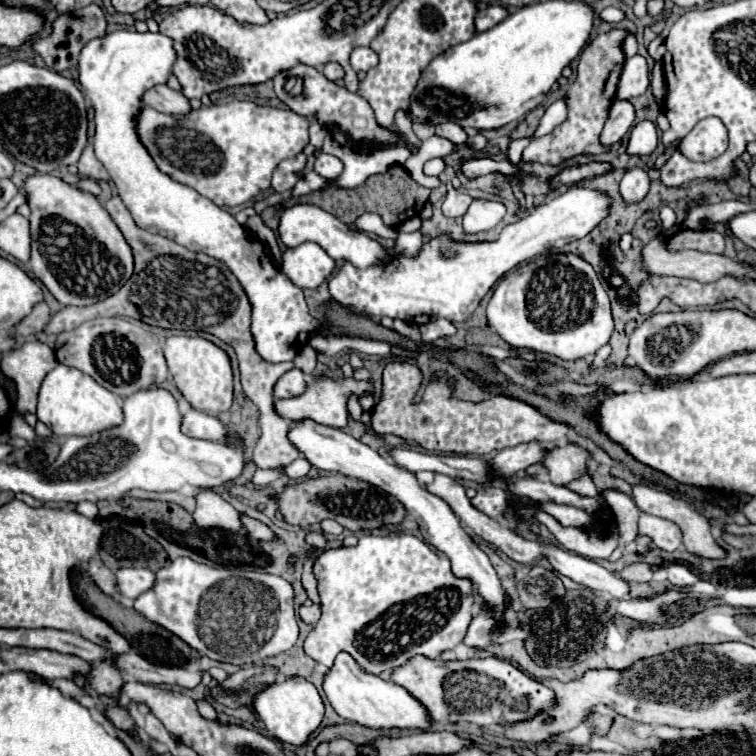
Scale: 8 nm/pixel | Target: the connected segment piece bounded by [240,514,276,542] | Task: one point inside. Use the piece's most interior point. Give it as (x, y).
(255, 528)

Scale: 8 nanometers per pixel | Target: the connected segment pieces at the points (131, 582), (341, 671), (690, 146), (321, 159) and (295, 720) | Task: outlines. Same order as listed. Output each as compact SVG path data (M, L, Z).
M120 568L114 572L118 580L118 590L124 598L138 598L144 594L144 590L150 590L156 584L156 576L150 570L144 568Z
M346 652L338 654L334 668L326 674L324 692L330 704L334 706L334 710L338 712L338 716L350 722L356 722L364 728L422 730L422 732L432 730L432 716L428 714L428 710L424 710L424 706L420 706L420 702L416 702L416 698L412 698L412 694L408 694L408 690L404 690L402 686L396 686L394 682L386 682L378 676L362 672L358 664Z
M720 118L700 120L680 144L680 152L692 162L710 162L724 150L728 150L728 130Z
M320 154L314 162L314 172L320 174L322 178L338 178L342 174L342 162L334 154Z
M286 678L286 680L278 680L274 686L266 688L264 692L260 692L258 696L254 696L252 700L254 710L258 712L258 716L262 718L262 722L266 724L268 732L278 740L292 744L292 746L302 746L308 742L310 734L314 734L322 720L324 720L324 702L322 696L318 694L318 690L302 680L302 678Z

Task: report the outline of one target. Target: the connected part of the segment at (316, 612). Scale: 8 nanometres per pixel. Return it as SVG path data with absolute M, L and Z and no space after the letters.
M312 604L312 606L300 606L298 608L298 614L300 614L300 618L306 624L312 624L314 626L320 620L320 606L316 606L316 604Z

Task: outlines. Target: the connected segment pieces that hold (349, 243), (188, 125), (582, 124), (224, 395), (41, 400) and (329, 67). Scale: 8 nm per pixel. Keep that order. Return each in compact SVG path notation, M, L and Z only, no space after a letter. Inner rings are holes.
M296 204L290 206L282 212L280 216L280 226L278 226L278 236L282 240L284 246L298 246L302 242L314 242L318 246L322 246L326 250L328 256L332 256L334 260L350 260L354 266L358 268L368 268L370 264L384 260L388 256L392 256L396 250L406 252L406 254L416 254L420 244L424 242L424 236L420 230L416 232L408 232L408 234L400 234L396 240L396 246L392 248L382 248L376 240L368 238L364 232L352 230L346 224L342 224L336 216L328 214L326 210L318 208L318 206L310 206L310 204Z
M232 102L224 106L202 106L188 114L160 114L148 106L136 114L136 132L142 146L152 154L158 170L180 184L194 188L198 194L210 198L216 206L238 206L270 188L274 168L304 150L308 144L308 126L314 118L304 118L292 110L256 106L252 102Z
M612 30L608 34L596 36L580 54L576 80L568 88L568 120L554 128L548 136L536 138L524 148L522 160L524 162L544 162L552 166L560 166L562 162L576 158L576 156L596 156L604 152L604 146L598 142L598 136L604 128L608 118L610 102L616 96L618 76L622 72L624 54L622 54L622 40L626 38L624 30Z
M172 336L164 344L164 356L176 388L200 412L226 412L232 406L232 368L226 352L204 338Z
M58 364L52 372L46 374L40 386L36 416L58 438L88 436L118 426L122 422L122 400L104 386L100 386L96 380L92 380L88 374L66 364Z
M330 62L330 64L326 64L326 66L324 66L324 76L326 76L328 80L332 80L332 82L338 82L338 80L342 80L342 78L344 78L344 70L342 70L342 66L340 66L340 64Z

